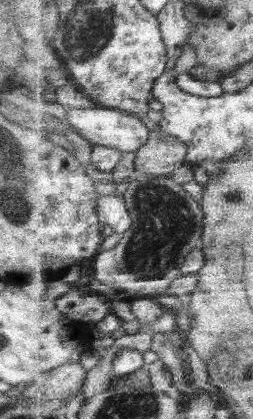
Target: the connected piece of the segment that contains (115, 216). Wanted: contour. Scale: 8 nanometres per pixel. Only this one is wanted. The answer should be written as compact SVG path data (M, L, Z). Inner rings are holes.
M101 195L97 203L97 212L103 225L110 226L122 236L131 226L131 211L121 195Z

